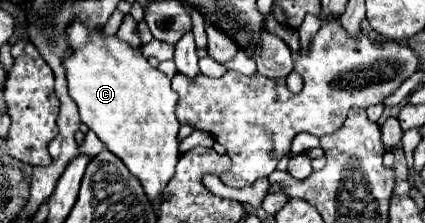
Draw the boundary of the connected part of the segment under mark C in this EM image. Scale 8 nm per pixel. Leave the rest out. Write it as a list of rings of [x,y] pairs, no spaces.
[[[73,20],[73,24],[67,26],[65,34],[67,34],[69,56],[63,58],[63,66],[65,66],[69,96],[75,100],[79,108],[81,122],[87,124],[89,130],[93,130],[97,138],[117,158],[123,160],[129,172],[139,178],[149,200],[155,200],[173,178],[175,166],[179,162],[177,132],[181,124],[175,118],[177,94],[171,88],[171,80],[147,62],[147,58],[141,54],[141,48],[133,48],[127,42],[119,40],[117,36],[107,36],[99,26],[87,28],[81,20]]]

